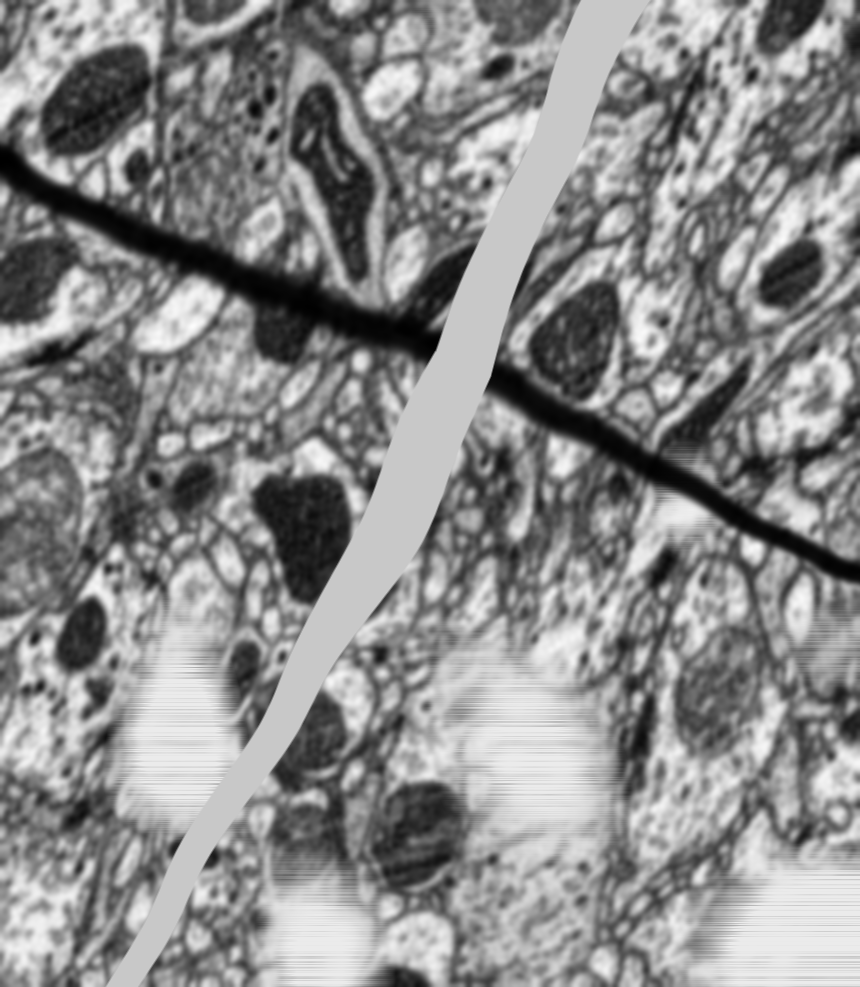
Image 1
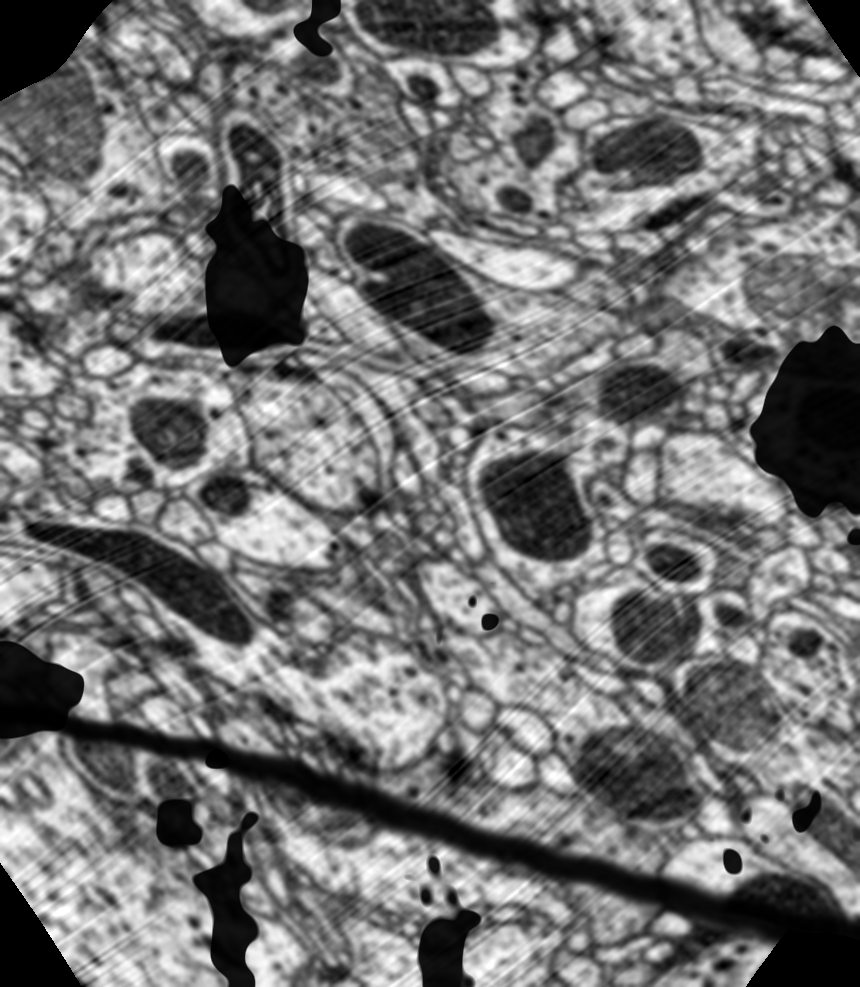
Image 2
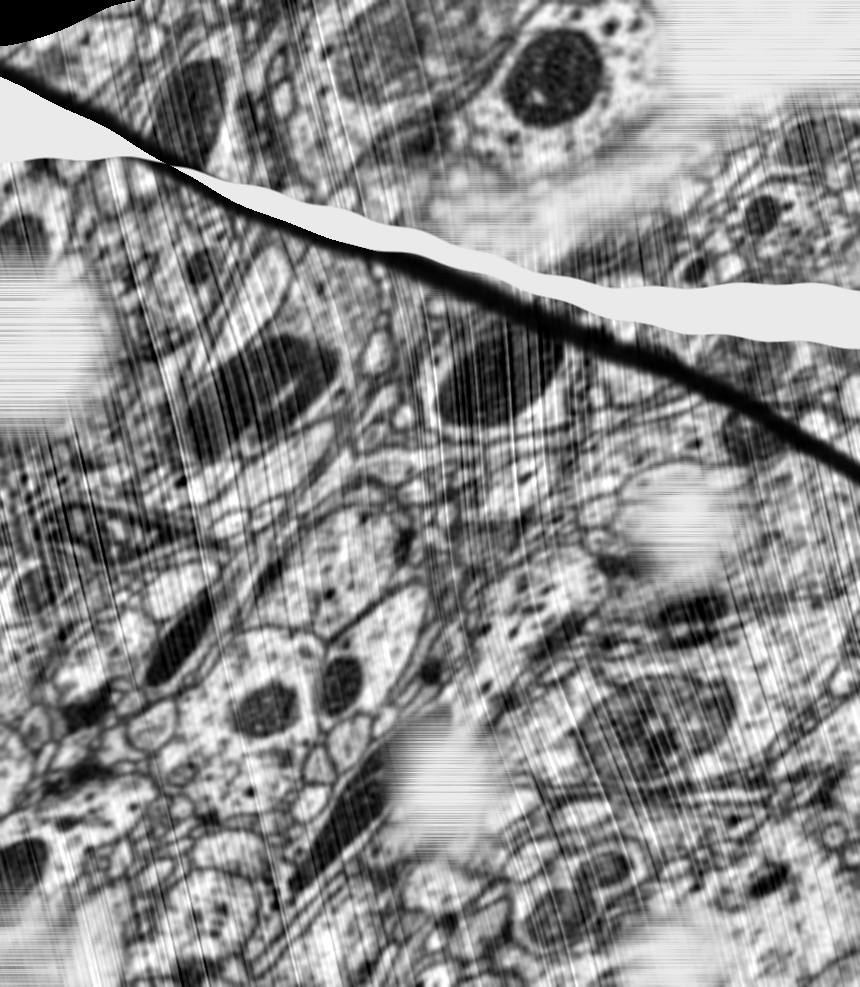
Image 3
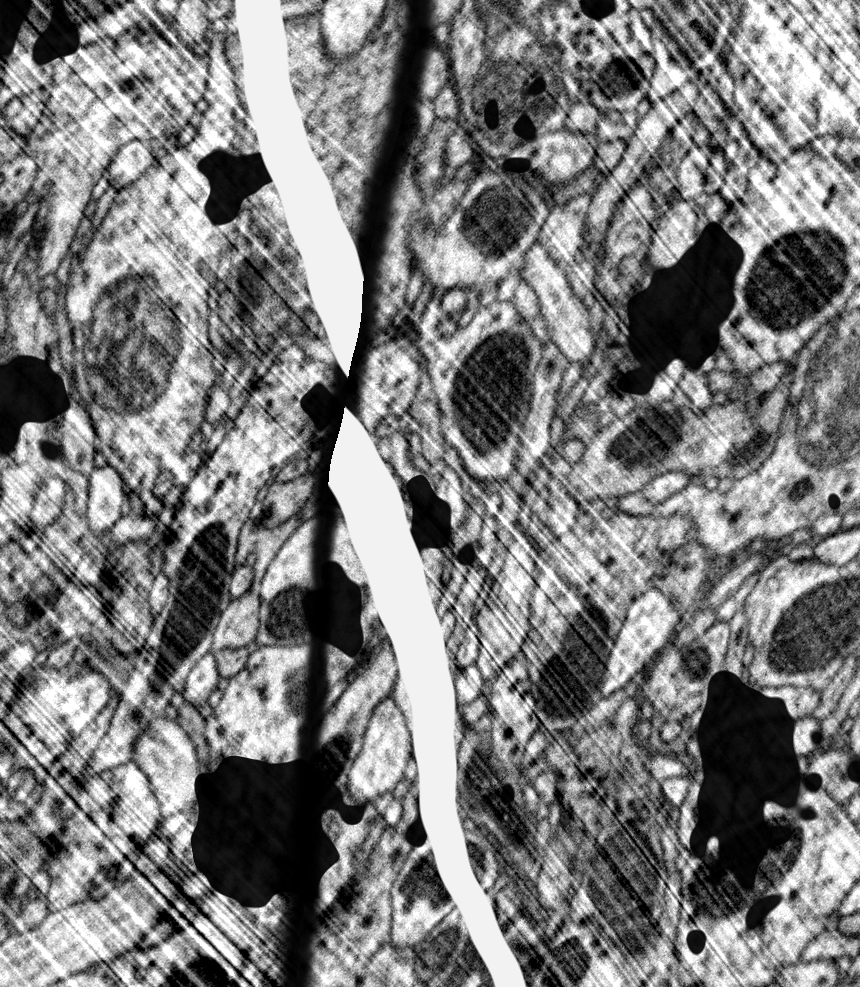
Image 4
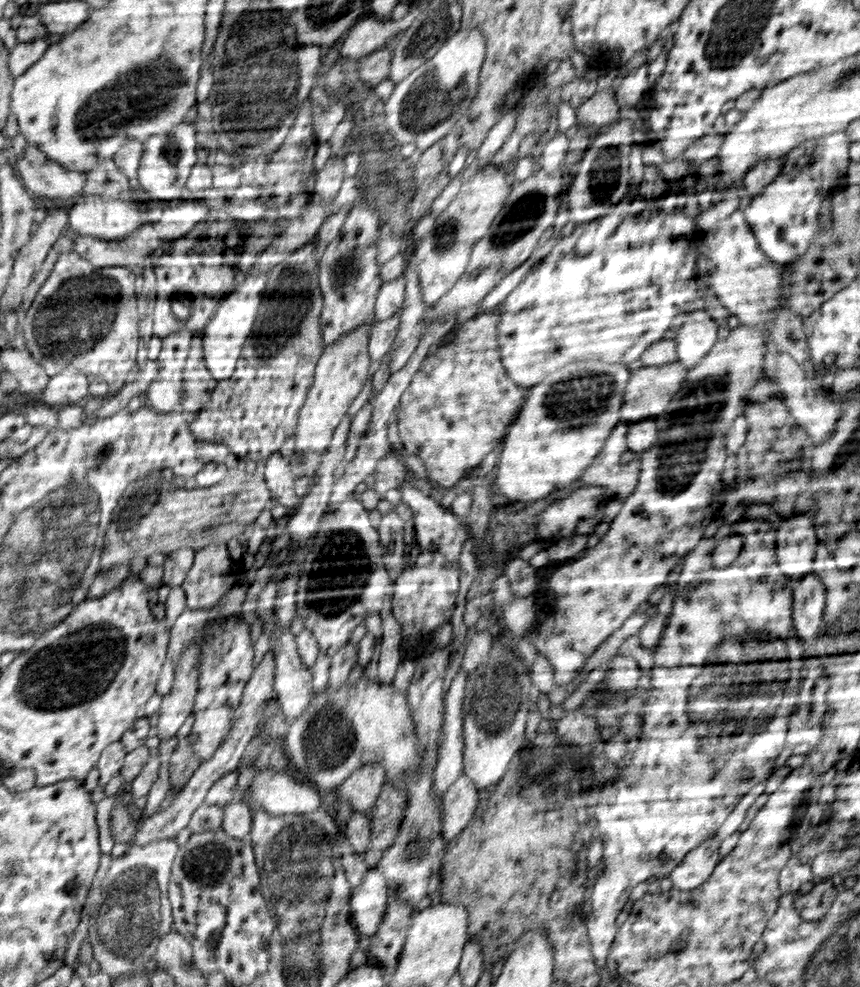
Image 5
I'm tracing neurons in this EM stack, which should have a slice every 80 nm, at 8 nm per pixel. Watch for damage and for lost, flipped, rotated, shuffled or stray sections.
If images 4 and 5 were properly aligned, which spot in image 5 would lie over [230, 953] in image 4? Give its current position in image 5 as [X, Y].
[700, 68]

